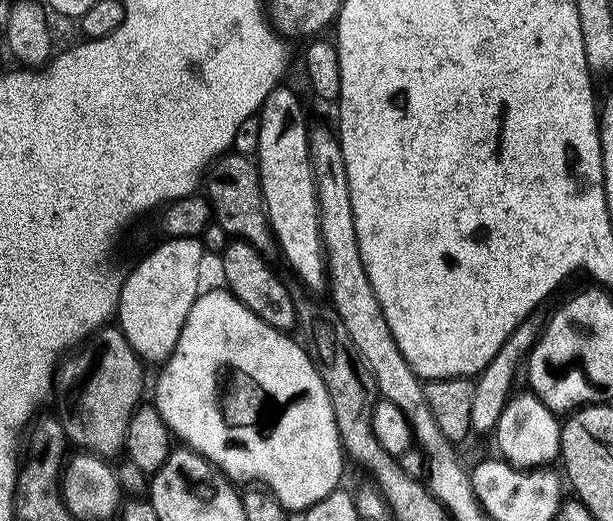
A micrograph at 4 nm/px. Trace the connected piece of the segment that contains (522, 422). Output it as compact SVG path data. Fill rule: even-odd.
M530 391L517 392L508 398L508 406L502 411L502 419L494 434L499 456L516 469L546 469L560 461L562 443L562 421L557 414L542 403ZM555 463L555 464L554 464Z

